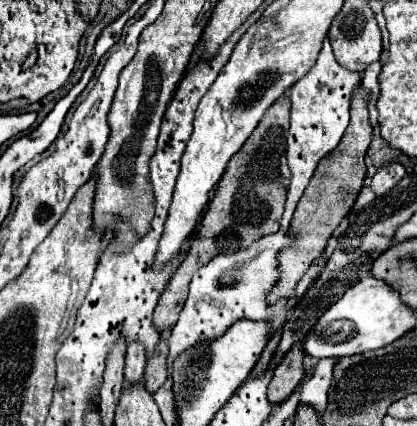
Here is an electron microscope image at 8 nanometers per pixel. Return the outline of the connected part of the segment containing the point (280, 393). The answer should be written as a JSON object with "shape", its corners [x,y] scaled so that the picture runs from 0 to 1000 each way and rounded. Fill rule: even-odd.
{"shape":[[[707,805],[698,824],[674,843],[674,852],[659,862],[659,880],[645,899],[640,932],[650,946],[669,946],[688,937],[703,913],[722,899],[731,885],[731,819],[722,815],[727,805]]]}

